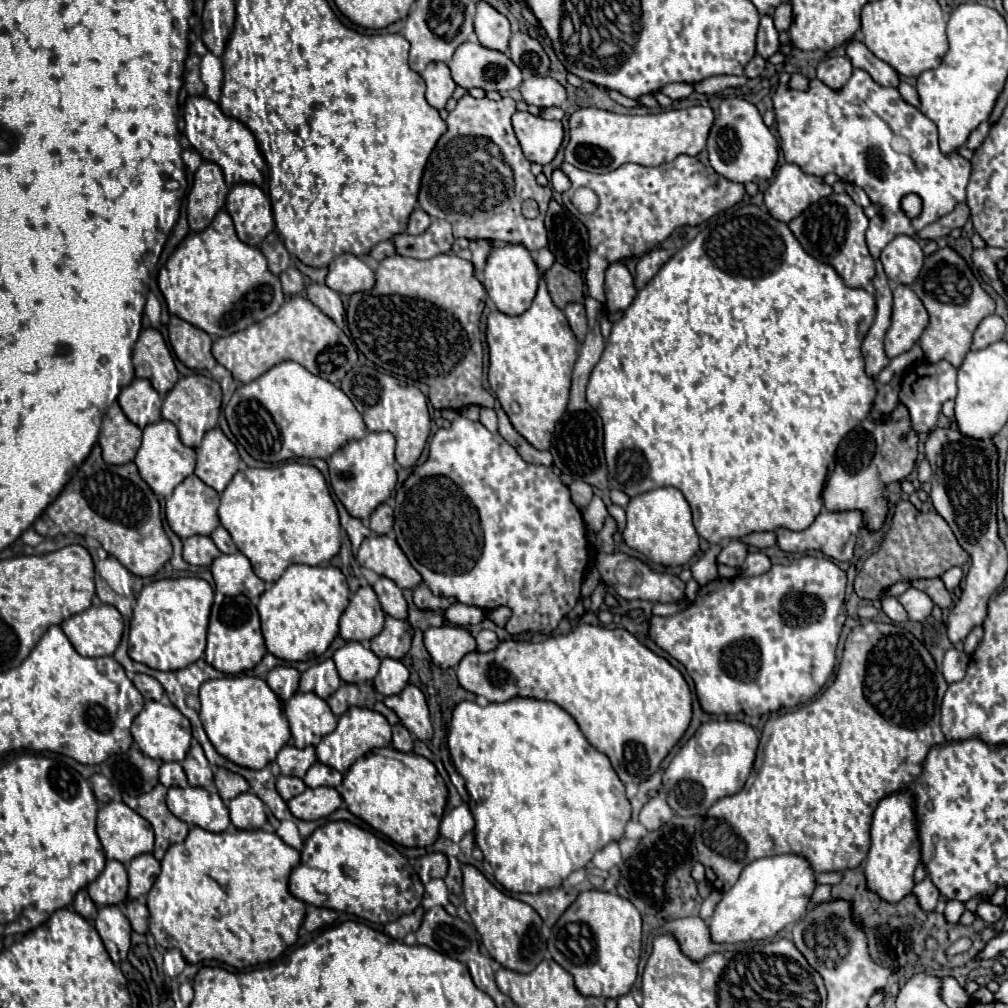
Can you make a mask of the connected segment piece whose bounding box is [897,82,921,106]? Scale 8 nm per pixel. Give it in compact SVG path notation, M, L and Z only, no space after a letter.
M901 82L897 90L899 90L899 94L903 96L903 100L905 100L905 102L909 102L911 106L921 106L921 104L919 104L919 96L917 96L917 90L915 90L913 86L909 86L907 82Z

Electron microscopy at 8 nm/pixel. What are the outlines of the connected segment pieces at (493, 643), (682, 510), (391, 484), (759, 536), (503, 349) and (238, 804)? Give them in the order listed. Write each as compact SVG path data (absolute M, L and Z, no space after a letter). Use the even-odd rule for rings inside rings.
M481 630L475 636L475 640L477 640L477 650L479 652L491 652L499 644L499 638L497 638L497 634L493 630Z
M657 488L635 496L629 500L627 526L623 530L623 540L629 548L641 552L655 564L661 566L685 566L691 556L699 550L699 536L691 522L691 508L677 488Z
M367 432L365 438L347 442L329 460L329 482L335 496L353 518L367 520L373 510L383 504L397 486L395 472L395 438L389 432Z
M753 532L753 534L745 536L743 542L749 546L755 546L759 550L765 550L775 544L775 532Z
M541 278L541 282L539 282L539 292L537 292L535 300L533 300L531 308L529 308L525 314L521 314L521 316L505 316L505 314L501 314L501 312L491 312L491 314L487 316L487 344L489 344L489 362L491 362L491 364L489 364L489 384L491 384L491 390L493 390L495 398L501 402L503 410L507 412L507 416L509 416L513 428L515 428L531 446L535 446L537 450L547 450L547 448L549 448L549 442L551 442L551 436L553 436L553 432L555 432L555 424L561 420L563 412L567 410L569 388L571 388L571 372L573 372L573 366L575 366L575 362L577 362L579 342L575 340L575 336L573 336L573 332L571 332L571 328L569 328L569 322L567 322L567 318L565 318L565 314L553 304L553 300L551 300L547 288L545 288L543 278ZM513 404L519 406L517 412L513 410Z
M245 792L229 802L231 822L239 830L261 830L267 826L265 804L251 792Z

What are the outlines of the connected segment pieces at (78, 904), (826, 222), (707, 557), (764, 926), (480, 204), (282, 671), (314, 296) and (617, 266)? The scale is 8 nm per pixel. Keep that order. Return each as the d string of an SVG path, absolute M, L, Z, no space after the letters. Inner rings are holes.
M87 890L77 892L77 898L75 898L73 906L75 906L75 910L77 910L85 920L89 920L89 922L95 920L95 916L97 916L97 906L93 904L93 900L89 900Z
M831 194L811 204L801 216L789 222L793 236L799 240L803 250L815 260L829 264L845 280L849 288L863 288L875 276L875 260L867 250L865 232L869 220L859 204L855 204L849 194Z
M713 544L693 566L691 566L691 572L693 572L693 578L699 582L699 586L705 586L713 580L719 578L719 572L711 572L711 562L715 562L715 556L717 552L721 550L719 544Z
M781 854L755 860L741 872L737 884L725 892L717 904L709 922L711 940L719 944L735 944L773 938L787 924L797 922L805 914L809 894L813 894L813 890L815 874L805 858Z
M463 96L457 102L457 108L447 118L447 132L439 138L437 146L431 152L427 168L421 180L419 204L431 218L443 218L451 222L455 238L469 238L469 240L503 240L511 244L521 244L529 252L541 250L547 246L547 228L543 224L549 202L551 202L551 188L541 188L531 174L531 162L523 156L521 146L515 138L511 116L515 114L515 100L505 96L499 102L489 98L473 98ZM523 200L535 200L539 204L539 216L535 220L527 220L521 214Z
M277 666L267 674L267 684L281 700L289 700L299 688L299 672L291 666Z
M311 284L307 288L309 300L321 308L321 312L325 312L335 324L343 326L343 318L345 318L345 308L341 302L341 296L337 292L333 292L329 286L321 286L321 284Z
M613 262L605 270L605 294L609 312L625 310L633 302L637 288L629 268L623 262Z

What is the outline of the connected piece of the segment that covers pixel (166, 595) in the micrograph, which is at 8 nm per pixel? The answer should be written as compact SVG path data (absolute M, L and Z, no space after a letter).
M201 578L157 580L147 584L135 602L129 628L129 656L153 670L169 672L185 668L205 652L213 590Z

